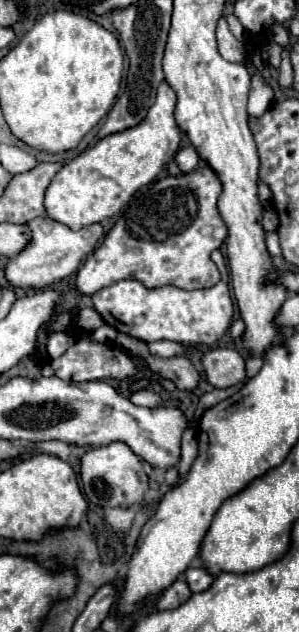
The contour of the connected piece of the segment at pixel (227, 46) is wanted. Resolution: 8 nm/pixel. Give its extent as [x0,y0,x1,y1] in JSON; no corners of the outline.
[217,17,247,63]

